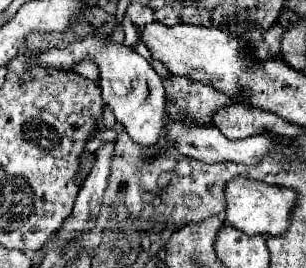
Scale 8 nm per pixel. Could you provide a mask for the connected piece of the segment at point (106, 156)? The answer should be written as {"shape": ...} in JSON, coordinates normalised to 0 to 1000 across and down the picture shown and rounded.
{"shape":[[[343,530],[310,567],[297,642],[278,664],[278,687],[265,694],[265,716],[245,746],[245,776],[193,858],[199,903],[239,896],[258,858],[304,851],[304,828],[324,806],[324,776],[337,754],[337,709],[350,694],[350,664],[356,664],[356,634],[363,634],[369,560],[376,560],[376,530]]]}

